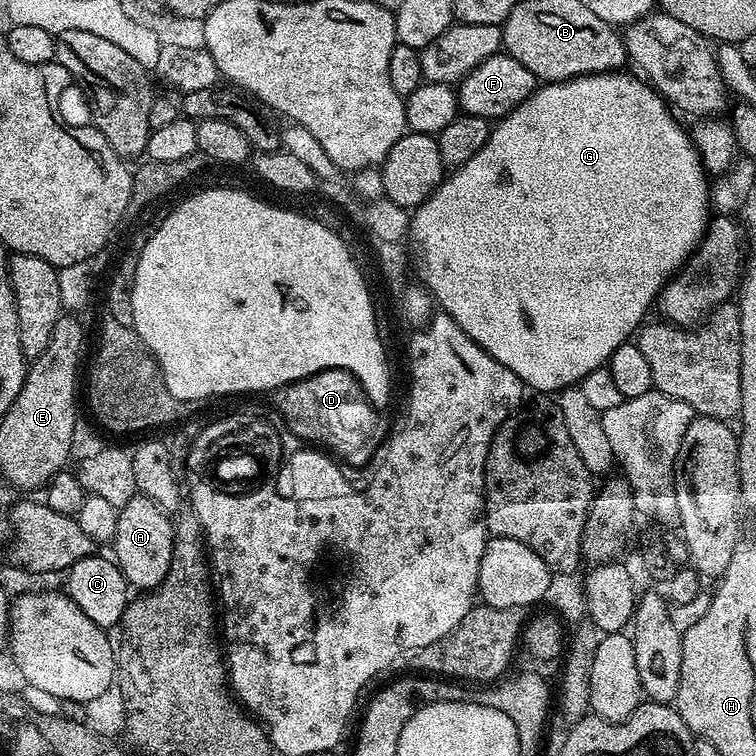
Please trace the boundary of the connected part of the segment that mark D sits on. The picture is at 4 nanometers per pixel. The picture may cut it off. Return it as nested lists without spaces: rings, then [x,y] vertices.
[[[327,368],[324,372],[315,372],[305,380],[295,380],[293,384],[283,384],[271,393],[274,412],[280,416],[283,427],[288,427],[305,445],[319,446],[327,450],[337,461],[345,465],[353,464],[360,468],[371,465],[376,449],[384,443],[388,432],[388,420],[377,405],[369,402],[360,383],[346,368]]]

